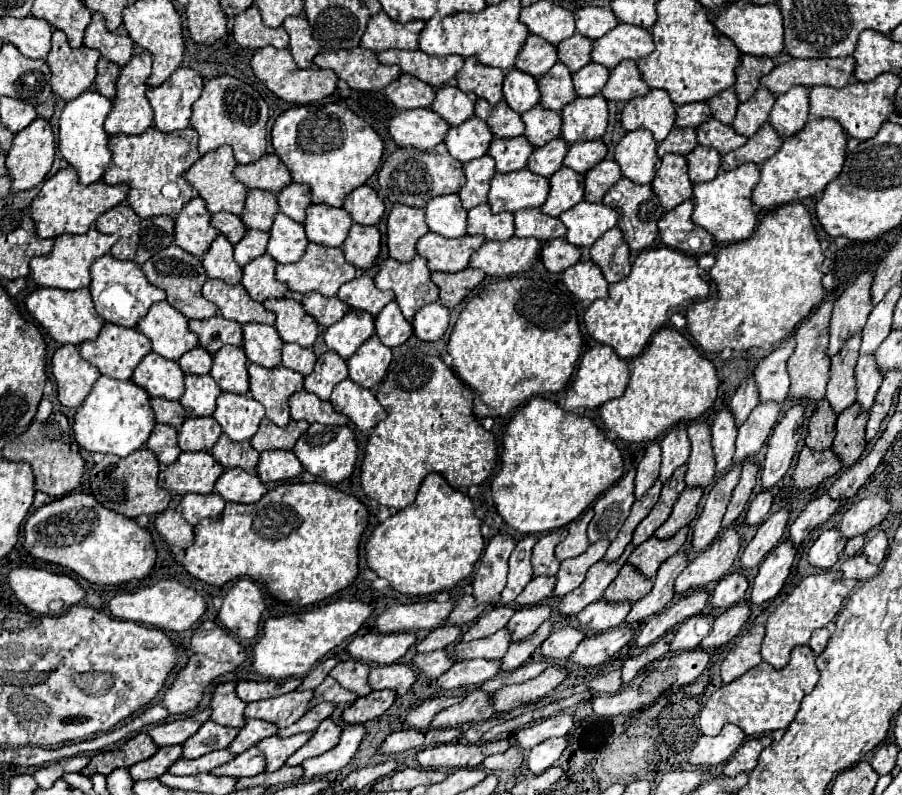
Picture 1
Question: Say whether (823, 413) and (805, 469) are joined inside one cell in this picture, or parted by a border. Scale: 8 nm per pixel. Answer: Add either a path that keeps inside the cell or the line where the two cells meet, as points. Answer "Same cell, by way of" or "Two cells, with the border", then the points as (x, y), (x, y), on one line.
Two cells, with the border (806, 446), (818, 452), (828, 451), (832, 449)

